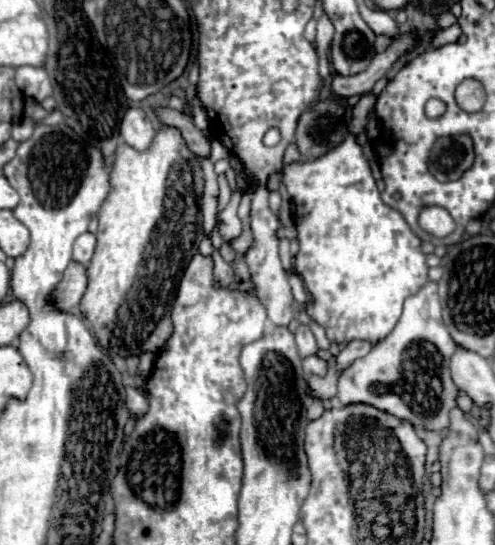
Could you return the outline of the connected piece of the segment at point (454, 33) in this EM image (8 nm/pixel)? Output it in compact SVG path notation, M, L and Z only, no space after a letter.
M456 23L450 26L450 28L440 30L434 36L434 46L444 46L444 44L450 44L450 42L458 42L460 36L462 36L462 28Z

